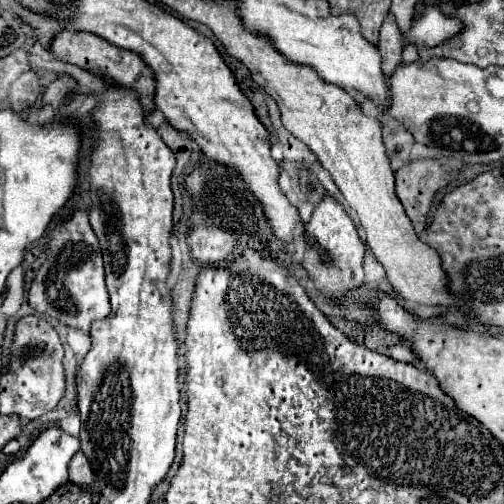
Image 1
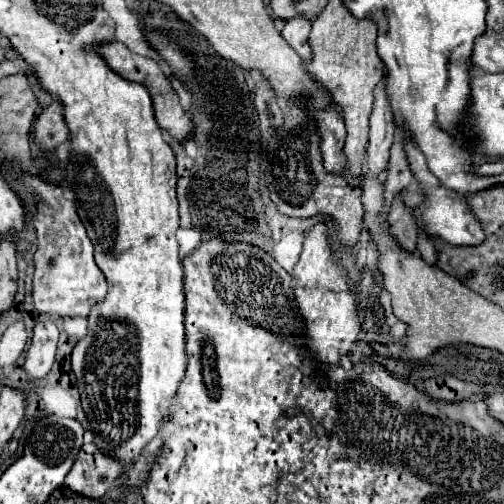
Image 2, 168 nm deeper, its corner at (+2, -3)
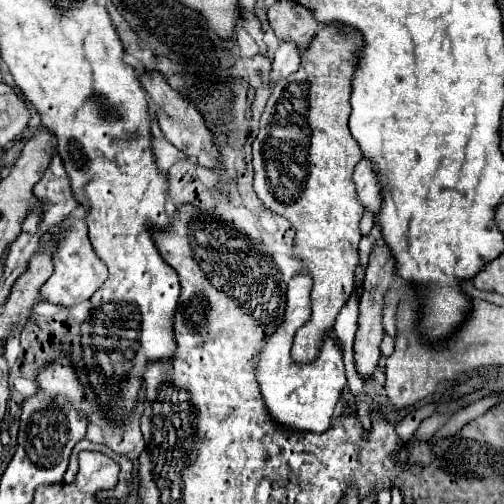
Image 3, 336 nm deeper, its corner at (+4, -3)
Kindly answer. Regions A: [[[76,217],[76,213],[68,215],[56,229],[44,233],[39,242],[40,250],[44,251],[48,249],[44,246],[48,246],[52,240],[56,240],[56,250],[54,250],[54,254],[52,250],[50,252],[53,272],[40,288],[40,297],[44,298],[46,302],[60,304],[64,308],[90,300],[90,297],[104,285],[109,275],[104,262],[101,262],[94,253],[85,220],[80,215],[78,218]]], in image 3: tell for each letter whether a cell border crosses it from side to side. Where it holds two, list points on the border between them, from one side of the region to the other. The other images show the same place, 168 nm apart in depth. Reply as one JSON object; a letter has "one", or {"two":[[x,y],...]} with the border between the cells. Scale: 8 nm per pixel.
{"A":"one"}

